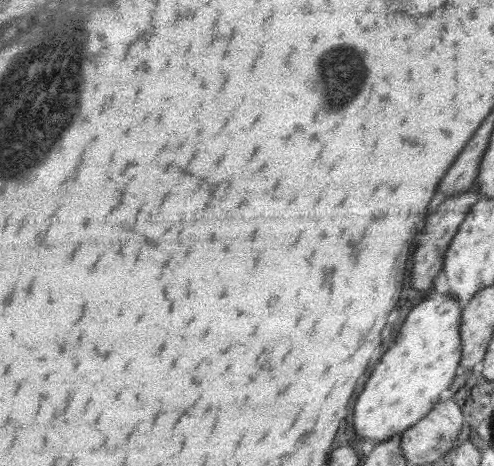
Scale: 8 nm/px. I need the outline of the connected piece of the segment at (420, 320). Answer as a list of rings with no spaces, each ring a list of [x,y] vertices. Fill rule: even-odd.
[[[429,290],[427,296],[407,313],[394,338],[393,346],[383,352],[377,364],[373,364],[373,372],[369,372],[369,380],[365,382],[363,390],[359,392],[353,404],[353,420],[355,420],[353,430],[357,438],[370,440],[375,445],[407,430],[439,402],[441,390],[445,390],[456,376],[456,368],[460,364],[459,326],[461,326],[460,314],[463,305],[454,300],[453,295],[449,293],[437,294],[434,290],[431,291]]]

